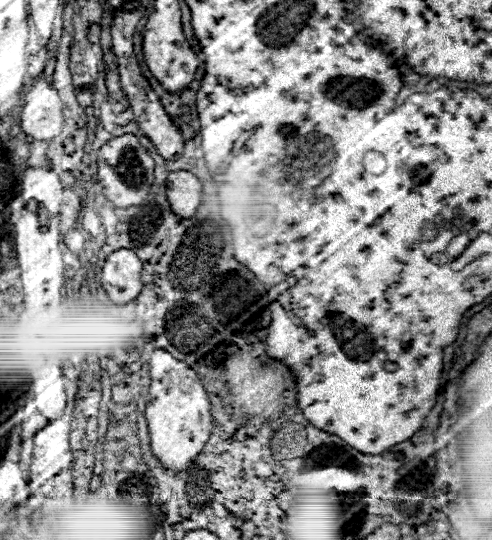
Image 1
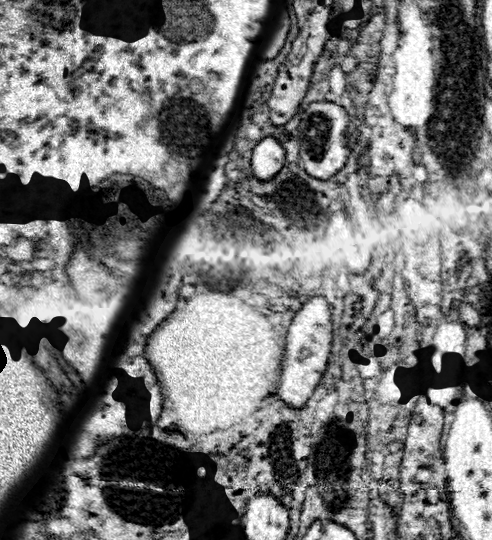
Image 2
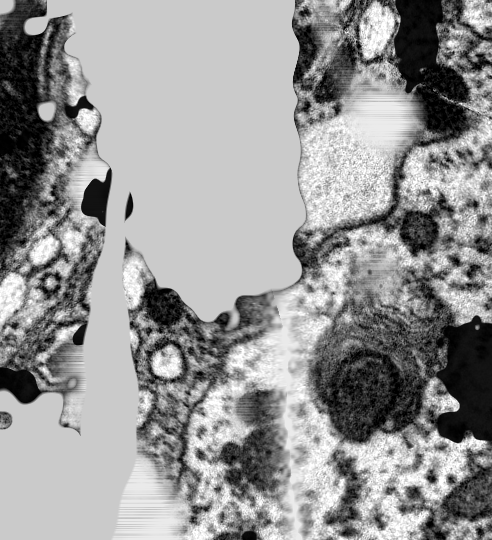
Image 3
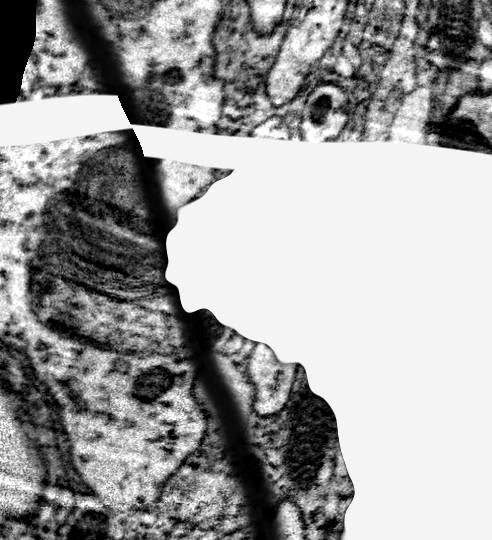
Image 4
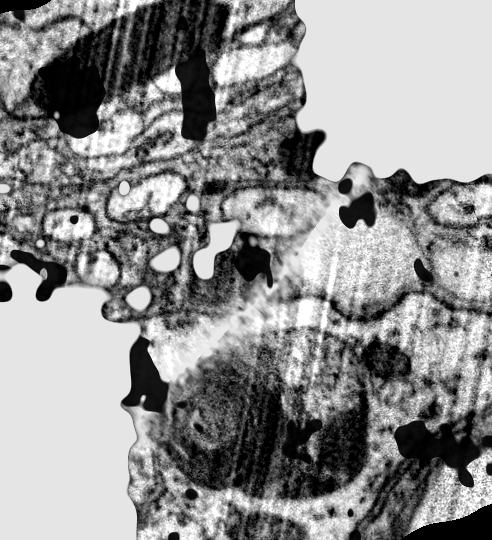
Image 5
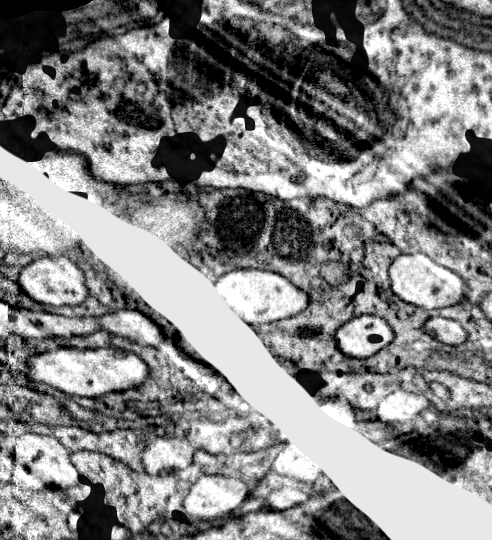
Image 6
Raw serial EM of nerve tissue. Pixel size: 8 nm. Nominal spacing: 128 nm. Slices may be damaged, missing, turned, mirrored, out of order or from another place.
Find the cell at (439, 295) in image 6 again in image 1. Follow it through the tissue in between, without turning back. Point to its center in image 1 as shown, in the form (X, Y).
(183, 191)

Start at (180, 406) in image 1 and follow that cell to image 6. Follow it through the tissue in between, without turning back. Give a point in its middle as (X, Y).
(247, 297)

